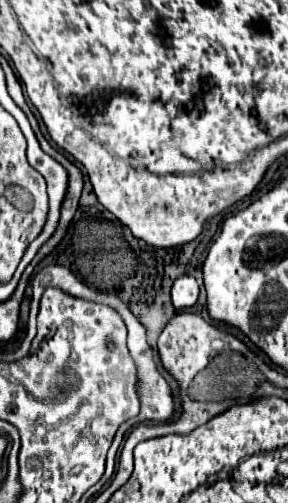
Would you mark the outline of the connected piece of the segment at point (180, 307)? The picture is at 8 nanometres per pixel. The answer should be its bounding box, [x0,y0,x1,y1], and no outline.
[172,275,198,311]

